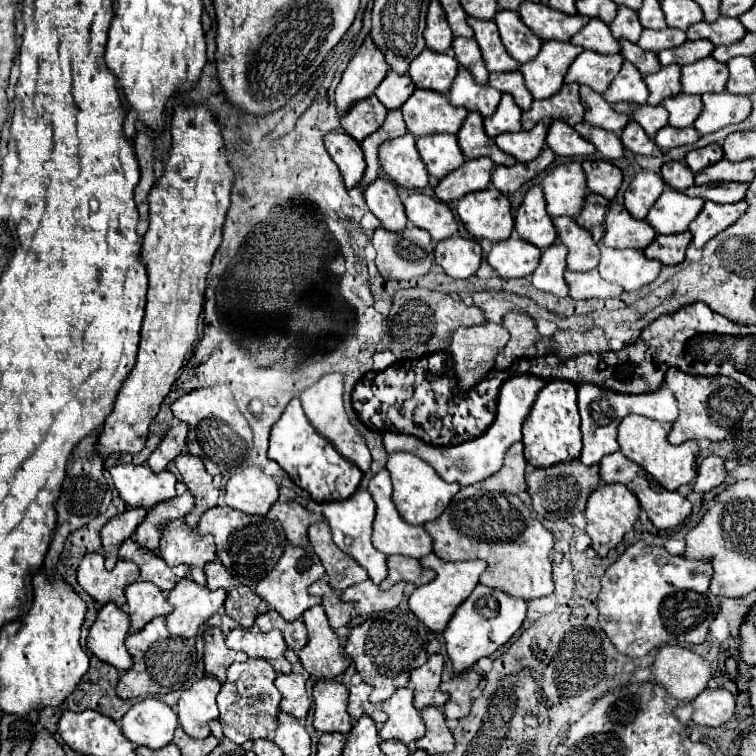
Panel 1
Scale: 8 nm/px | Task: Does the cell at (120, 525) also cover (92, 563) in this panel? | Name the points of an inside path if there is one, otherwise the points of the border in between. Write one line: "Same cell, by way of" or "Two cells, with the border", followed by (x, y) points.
Two cells, with the border (102, 552), (104, 555), (104, 565), (109, 570), (112, 570), (115, 567), (117, 560), (120, 559)

